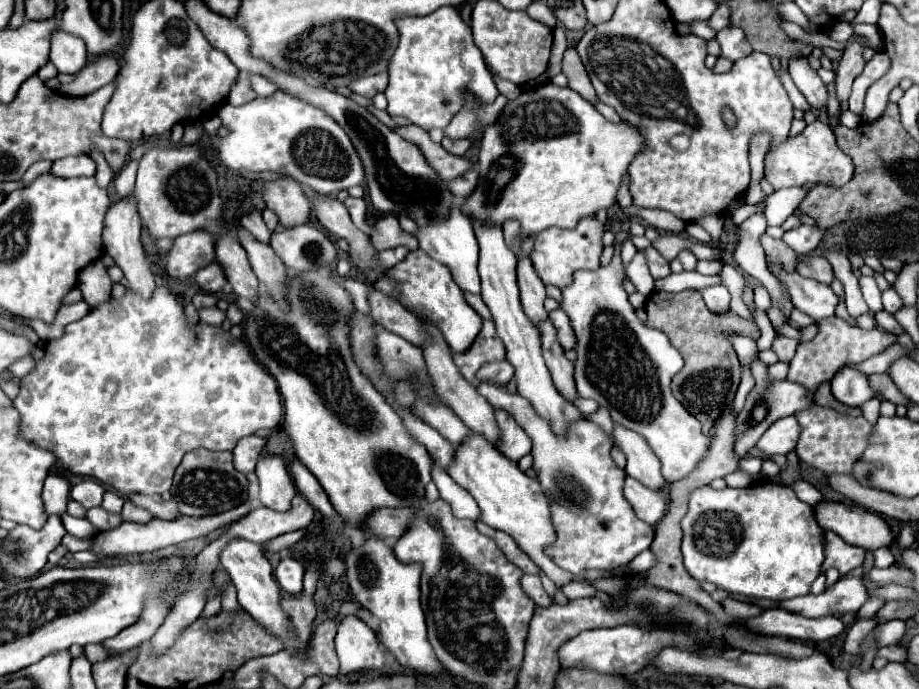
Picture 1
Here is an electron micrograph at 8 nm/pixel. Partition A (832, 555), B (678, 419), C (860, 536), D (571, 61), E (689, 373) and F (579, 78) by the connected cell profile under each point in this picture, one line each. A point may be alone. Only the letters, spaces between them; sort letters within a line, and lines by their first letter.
A
B
C
D F
E

